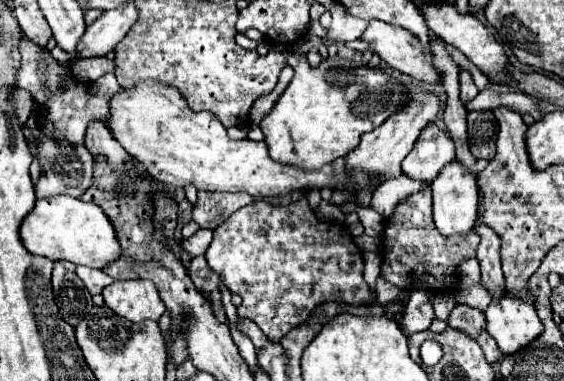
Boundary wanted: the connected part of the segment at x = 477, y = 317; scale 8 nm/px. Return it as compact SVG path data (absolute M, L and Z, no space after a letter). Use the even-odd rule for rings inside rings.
M457 304L449 314L449 326L469 338L477 338L485 330L485 314L479 308Z

